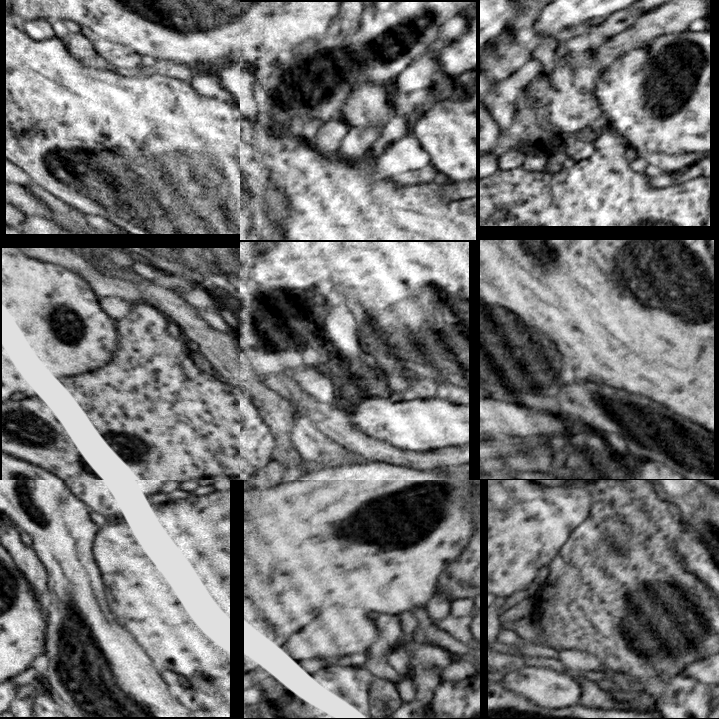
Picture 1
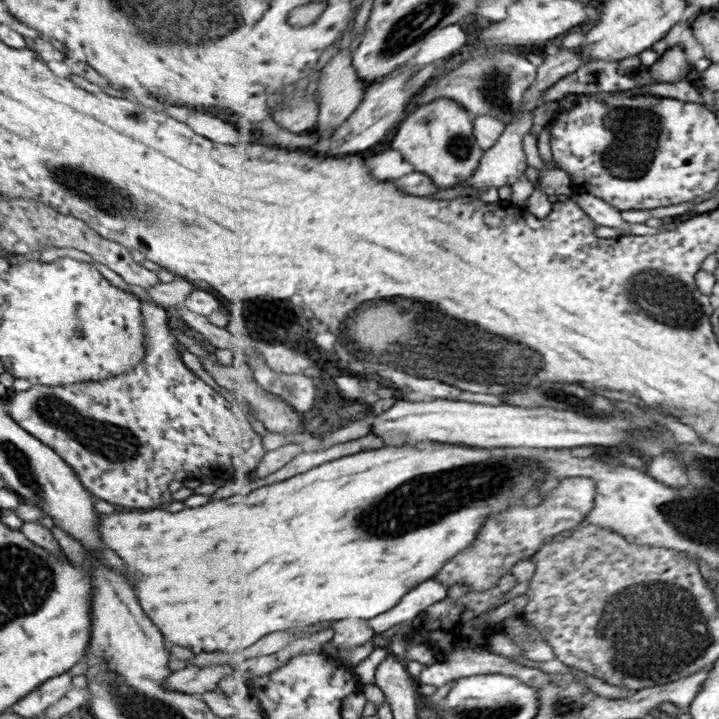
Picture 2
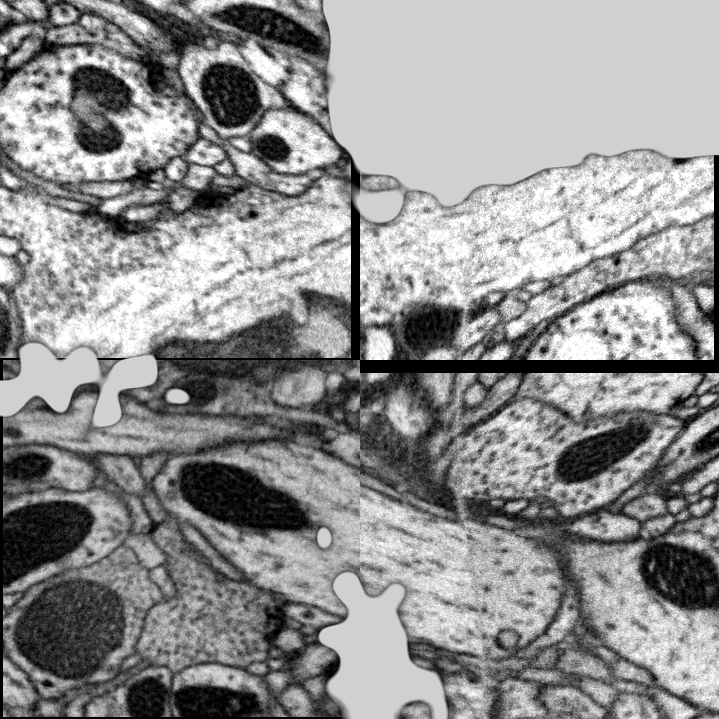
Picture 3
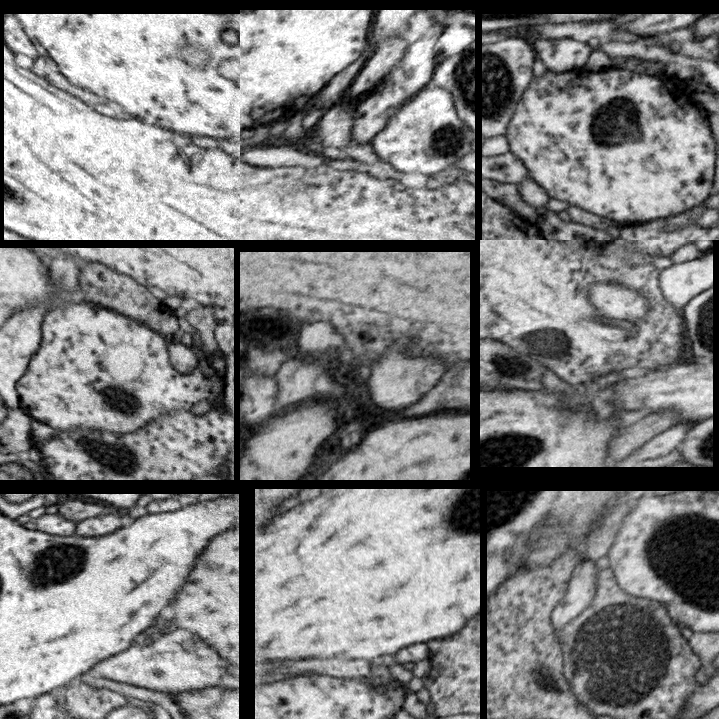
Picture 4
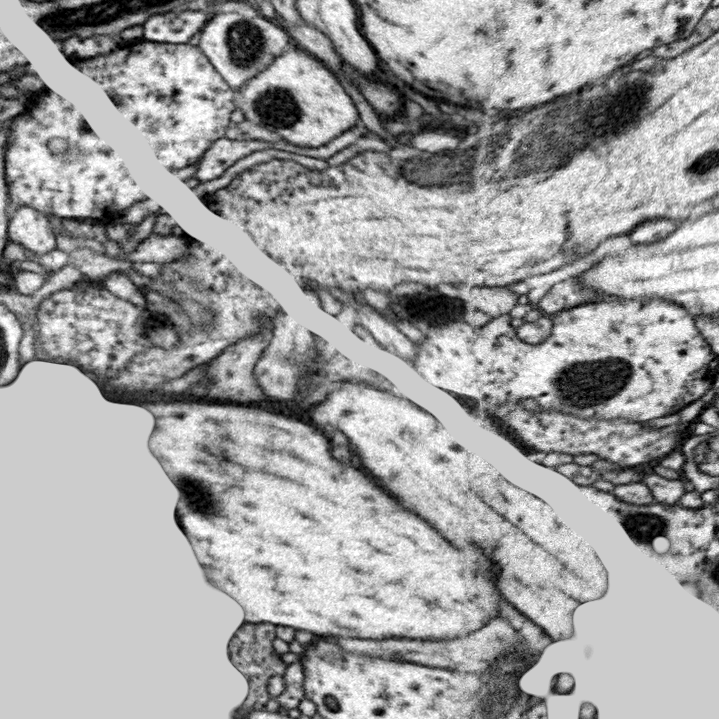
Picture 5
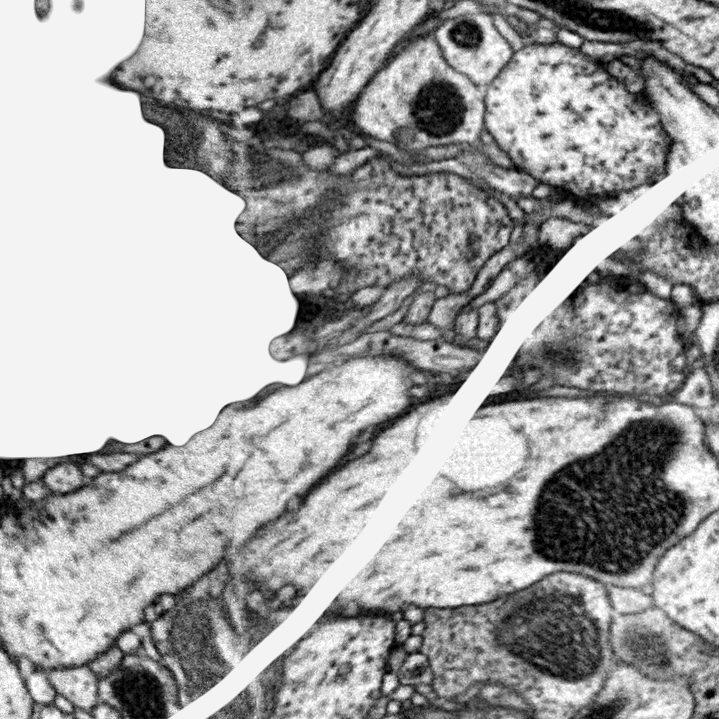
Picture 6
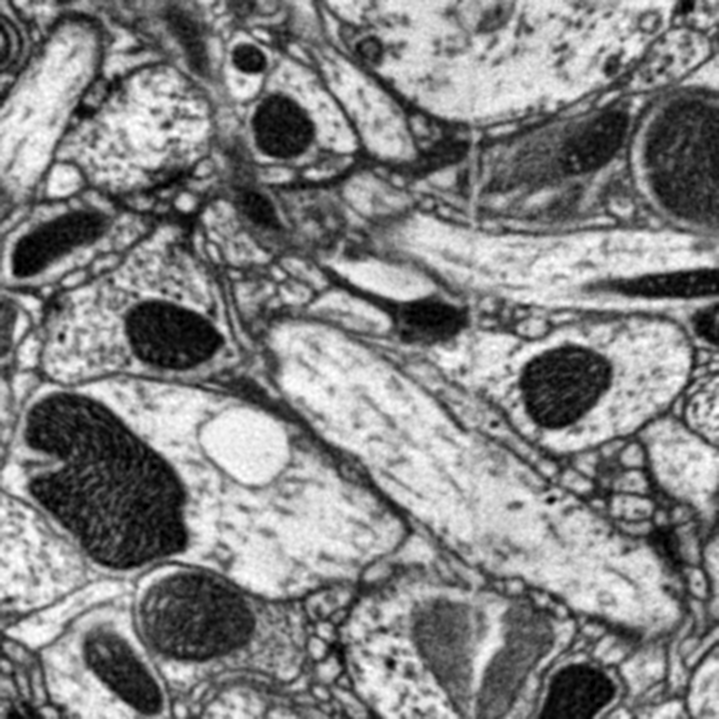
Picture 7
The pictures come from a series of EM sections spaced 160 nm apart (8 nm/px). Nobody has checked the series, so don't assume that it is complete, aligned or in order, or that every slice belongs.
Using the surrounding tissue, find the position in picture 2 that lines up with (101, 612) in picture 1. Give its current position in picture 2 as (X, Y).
(119, 610)

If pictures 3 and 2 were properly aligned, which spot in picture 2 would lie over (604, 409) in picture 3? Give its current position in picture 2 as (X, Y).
(100, 389)

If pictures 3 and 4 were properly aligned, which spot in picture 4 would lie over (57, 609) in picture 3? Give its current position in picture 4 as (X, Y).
(642, 635)

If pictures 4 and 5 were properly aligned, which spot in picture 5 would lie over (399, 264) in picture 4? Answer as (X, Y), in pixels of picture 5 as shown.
(319, 232)

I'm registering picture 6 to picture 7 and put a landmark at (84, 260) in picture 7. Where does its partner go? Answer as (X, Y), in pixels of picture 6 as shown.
(647, 272)

